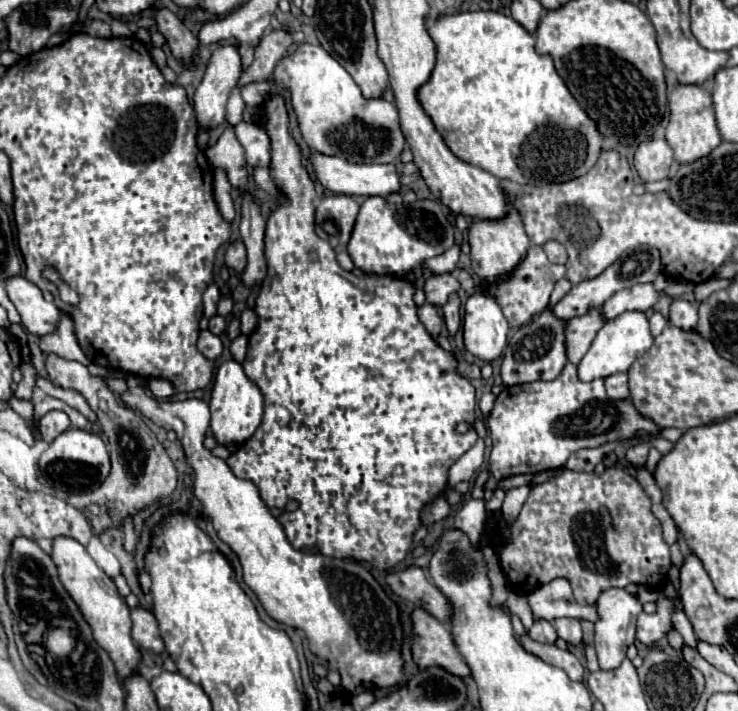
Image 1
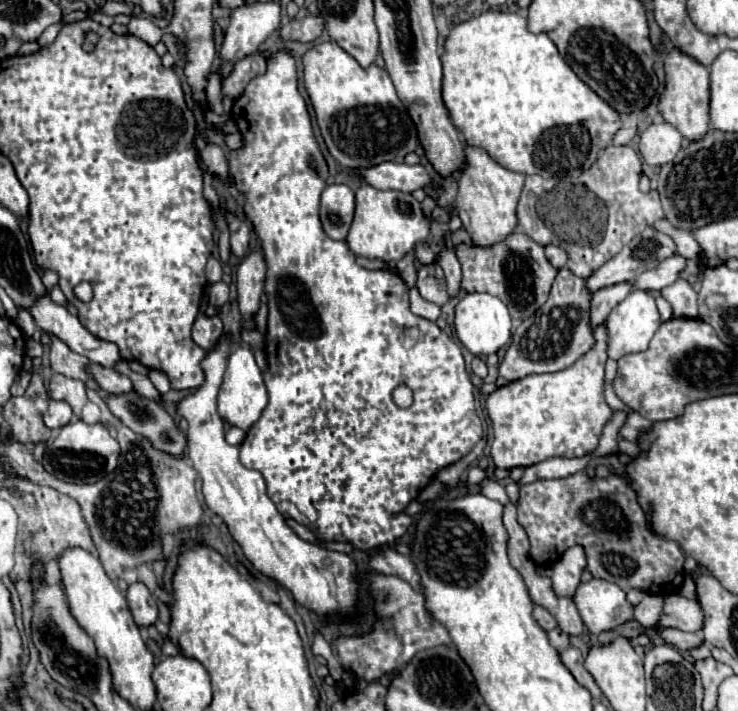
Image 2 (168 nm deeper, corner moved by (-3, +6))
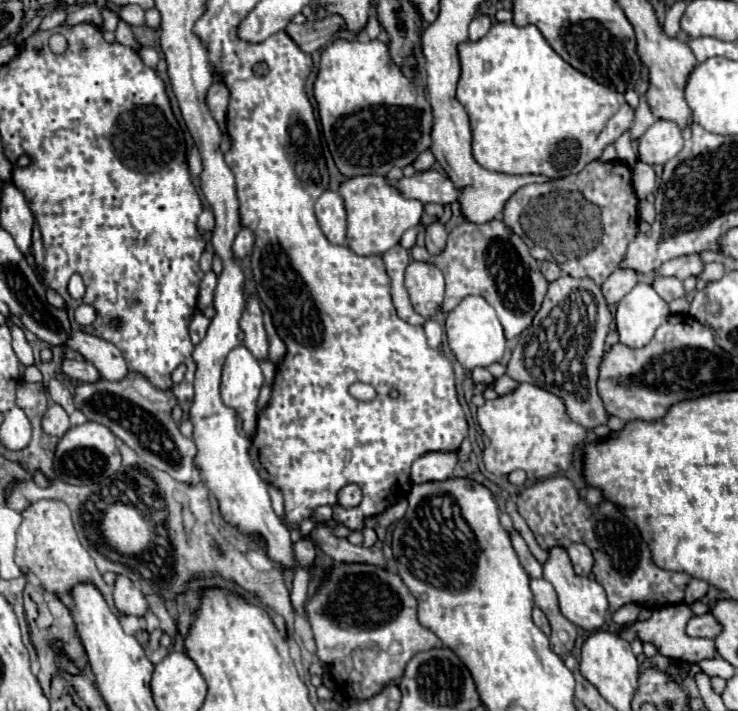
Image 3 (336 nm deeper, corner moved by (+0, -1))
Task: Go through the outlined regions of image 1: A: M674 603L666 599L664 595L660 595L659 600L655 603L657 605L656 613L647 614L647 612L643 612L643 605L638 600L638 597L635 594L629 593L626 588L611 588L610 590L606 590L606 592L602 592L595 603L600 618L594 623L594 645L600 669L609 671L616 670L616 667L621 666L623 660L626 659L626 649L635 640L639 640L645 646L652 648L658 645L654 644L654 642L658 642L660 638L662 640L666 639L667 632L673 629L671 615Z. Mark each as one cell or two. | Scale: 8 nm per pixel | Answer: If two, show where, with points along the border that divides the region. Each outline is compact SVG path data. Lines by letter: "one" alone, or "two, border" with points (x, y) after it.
A: two, border (642, 610), (636, 618), (635, 639)

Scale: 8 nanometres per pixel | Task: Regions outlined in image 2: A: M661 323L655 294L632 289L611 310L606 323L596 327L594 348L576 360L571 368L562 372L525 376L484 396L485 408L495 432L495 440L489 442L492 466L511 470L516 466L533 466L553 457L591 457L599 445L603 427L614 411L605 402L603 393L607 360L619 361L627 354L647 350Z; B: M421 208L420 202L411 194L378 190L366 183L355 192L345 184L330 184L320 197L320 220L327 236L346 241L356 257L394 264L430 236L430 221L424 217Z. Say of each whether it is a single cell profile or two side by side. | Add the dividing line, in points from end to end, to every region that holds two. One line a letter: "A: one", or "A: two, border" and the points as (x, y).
A: two, border (606, 323), (607, 341), (608, 358)
B: two, border (355, 192), (353, 218), (348, 227), (346, 240)

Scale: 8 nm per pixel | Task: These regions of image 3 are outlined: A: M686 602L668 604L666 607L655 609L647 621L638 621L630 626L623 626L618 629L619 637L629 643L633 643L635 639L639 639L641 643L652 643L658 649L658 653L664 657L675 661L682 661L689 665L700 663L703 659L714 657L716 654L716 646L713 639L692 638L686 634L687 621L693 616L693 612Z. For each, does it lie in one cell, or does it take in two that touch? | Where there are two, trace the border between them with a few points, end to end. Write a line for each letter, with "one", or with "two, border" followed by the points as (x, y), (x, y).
A: one

